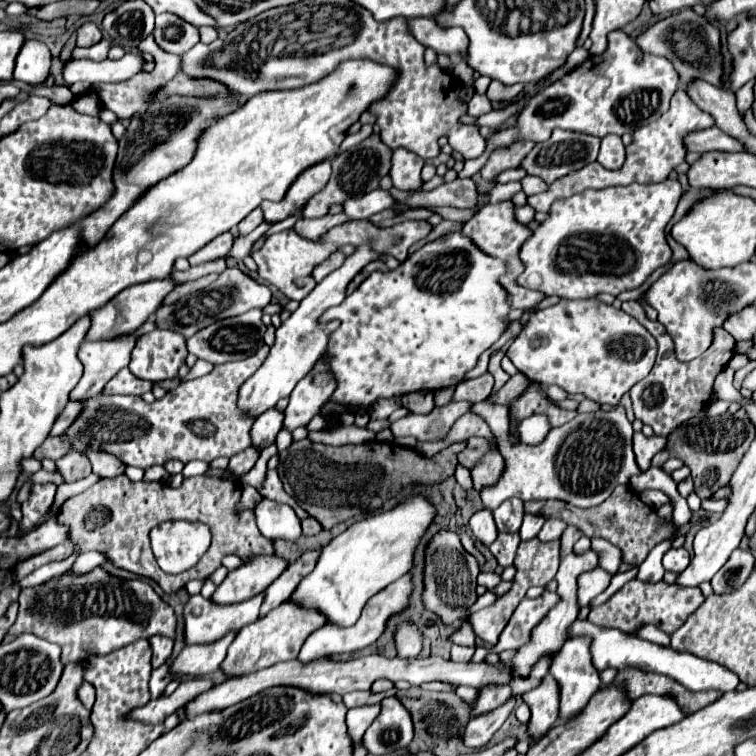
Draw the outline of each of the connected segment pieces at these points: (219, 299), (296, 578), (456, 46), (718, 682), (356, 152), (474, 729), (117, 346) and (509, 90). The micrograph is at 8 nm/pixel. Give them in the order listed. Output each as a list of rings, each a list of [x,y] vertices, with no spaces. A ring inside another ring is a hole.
[[[227,267],[215,283],[211,283],[207,289],[201,289],[193,295],[187,295],[183,299],[179,299],[173,305],[165,305],[159,307],[153,315],[153,319],[157,321],[157,327],[161,329],[171,329],[171,331],[179,331],[185,337],[191,337],[193,333],[201,331],[203,327],[221,321],[225,317],[235,317],[241,313],[247,313],[251,309],[263,309],[267,303],[271,301],[271,291],[267,285],[257,283],[255,279],[251,279],[249,275],[245,275],[241,269],[237,267]]]
[[[307,551],[303,553],[297,561],[293,561],[267,589],[265,589],[265,597],[263,597],[263,605],[261,605],[261,617],[267,615],[269,611],[273,611],[275,607],[279,607],[281,603],[285,603],[291,593],[295,591],[297,583],[309,575],[317,563],[319,551]]]
[[[433,17],[411,19],[409,27],[419,43],[435,49],[437,53],[445,51],[445,55],[455,65],[455,77],[459,77],[463,83],[465,77],[473,77],[475,71],[469,67],[469,63],[465,63],[465,59],[461,59],[461,51],[465,51],[465,47],[469,45],[469,37],[465,35],[465,31],[461,31],[461,27],[437,27],[437,19]]]
[[[587,619],[575,621],[569,627],[569,635],[589,635],[593,639],[591,655],[593,655],[593,665],[599,671],[603,671],[607,667],[613,667],[617,671],[625,671],[627,667],[637,667],[641,671],[667,675],[667,677],[675,679],[677,683],[681,683],[689,691],[721,691],[721,693],[725,693],[725,691],[737,689],[737,685],[741,683],[733,671],[729,671],[727,667],[721,667],[719,663],[713,663],[709,659],[701,659],[697,655],[689,655],[685,651],[673,651],[671,647],[643,641],[637,635],[627,635],[623,631],[617,631],[617,629],[597,627],[595,623],[589,623]]]
[[[373,133],[371,137],[367,137],[365,141],[361,141],[357,147],[345,151],[339,155],[339,159],[333,159],[333,173],[329,183],[325,185],[323,191],[319,191],[317,195],[313,195],[313,199],[309,199],[309,203],[303,207],[303,215],[305,217],[321,217],[327,213],[329,205],[333,203],[343,203],[349,197],[361,197],[373,189],[379,187],[381,177],[385,177],[391,169],[391,147],[387,147],[377,133]]]
[[[511,695],[503,705],[495,707],[493,711],[487,711],[485,715],[477,715],[469,721],[463,733],[463,743],[467,747],[483,747],[489,743],[493,733],[503,725],[503,721],[509,717],[509,713],[515,709],[517,697]]]
[[[146,321],[135,333],[127,333],[123,337],[111,341],[83,341],[79,347],[79,359],[85,367],[81,381],[71,391],[69,399],[89,399],[89,395],[99,395],[105,383],[123,367],[129,365],[129,355],[135,345],[135,339],[151,329],[155,329],[154,322]]]
[[[491,81],[489,89],[487,89],[487,97],[491,101],[513,101],[521,91],[523,91],[523,83],[517,83],[513,87],[505,87],[497,81]]]

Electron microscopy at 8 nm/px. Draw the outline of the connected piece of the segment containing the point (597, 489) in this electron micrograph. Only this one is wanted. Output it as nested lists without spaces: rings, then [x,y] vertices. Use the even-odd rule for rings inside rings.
[[[482,401],[473,404],[471,411],[487,421],[492,433],[497,437],[499,453],[505,459],[505,469],[499,481],[481,489],[481,501],[487,509],[497,509],[509,497],[519,497],[523,501],[561,499],[575,507],[593,507],[603,503],[617,485],[629,483],[629,477],[639,473],[631,449],[633,427],[625,415],[625,407],[621,405],[611,411],[581,413],[569,423],[553,427],[539,445],[527,443],[513,445],[506,438],[500,439],[500,433],[509,426],[508,406]],[[555,457],[557,457],[557,473],[555,473]]]

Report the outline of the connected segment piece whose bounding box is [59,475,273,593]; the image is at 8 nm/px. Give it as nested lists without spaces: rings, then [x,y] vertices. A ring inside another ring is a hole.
[[[117,475],[111,479],[101,479],[87,491],[67,499],[59,511],[59,523],[71,527],[71,539],[77,541],[77,553],[85,553],[91,549],[103,551],[109,559],[143,577],[155,579],[165,593],[179,591],[191,579],[207,579],[217,567],[221,567],[221,559],[229,553],[239,555],[241,559],[253,559],[259,555],[273,553],[273,541],[265,539],[257,531],[257,521],[253,519],[253,509],[235,511],[241,501],[241,485],[235,481],[223,481],[217,477],[189,477],[183,481],[179,489],[169,487],[161,481],[131,481],[127,475]],[[169,519],[185,519],[199,521],[211,527],[213,545],[201,557],[201,561],[185,573],[167,575],[163,573],[151,553],[149,531],[157,527],[157,523]]]

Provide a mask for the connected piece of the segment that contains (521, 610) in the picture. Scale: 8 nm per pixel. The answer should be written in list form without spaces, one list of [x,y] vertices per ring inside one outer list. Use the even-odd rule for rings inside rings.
[[[545,591],[535,601],[521,601],[515,613],[511,615],[507,627],[503,629],[497,645],[477,647],[470,663],[483,661],[490,653],[501,653],[505,649],[523,647],[529,641],[529,631],[533,631],[533,627],[537,627],[537,623],[541,623],[541,619],[545,619],[545,615],[555,605],[557,605],[557,593],[549,593],[549,591]]]

